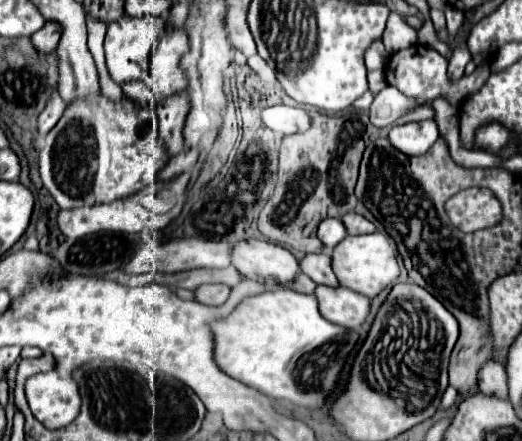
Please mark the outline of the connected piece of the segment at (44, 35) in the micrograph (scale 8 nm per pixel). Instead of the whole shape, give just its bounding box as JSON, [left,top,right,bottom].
[32,22,60,52]

